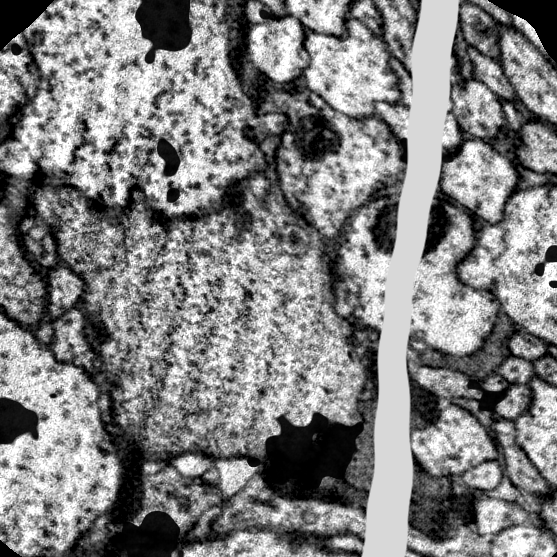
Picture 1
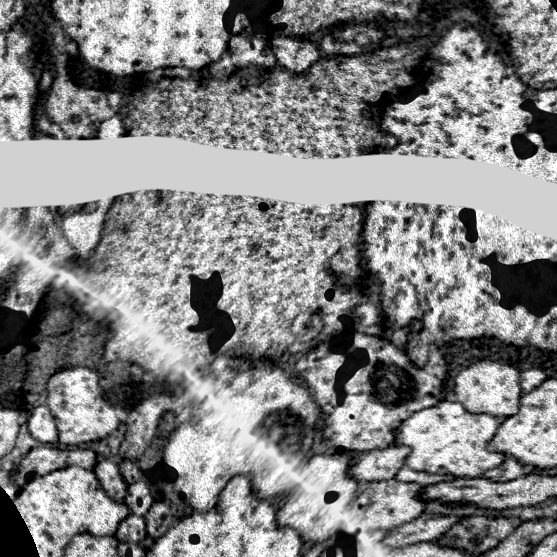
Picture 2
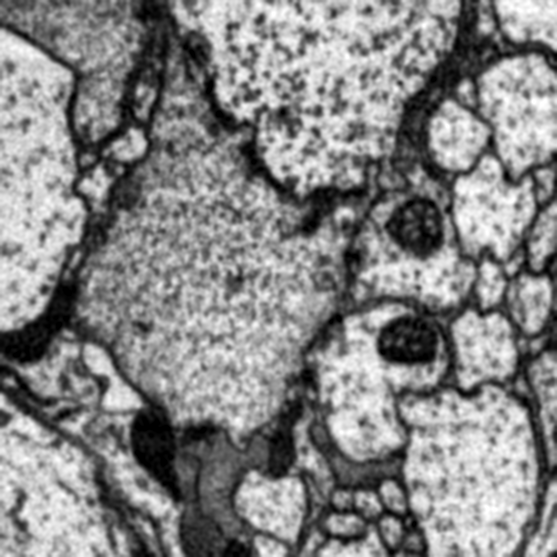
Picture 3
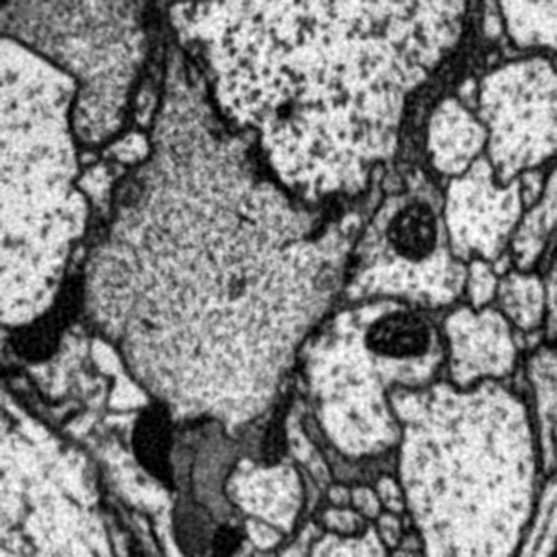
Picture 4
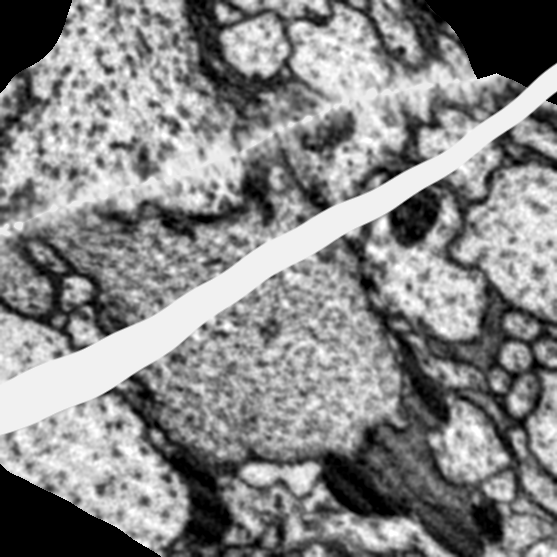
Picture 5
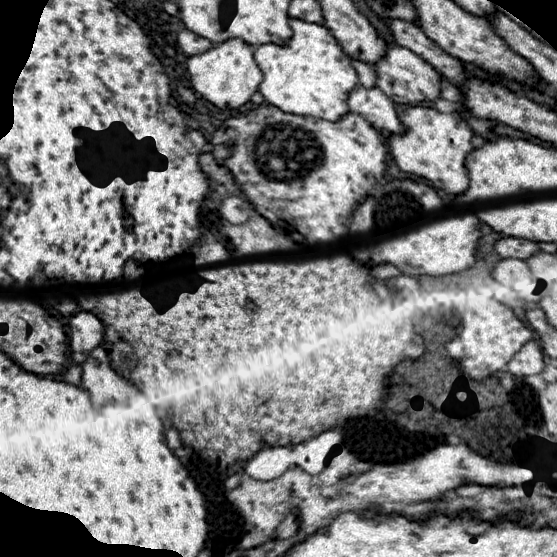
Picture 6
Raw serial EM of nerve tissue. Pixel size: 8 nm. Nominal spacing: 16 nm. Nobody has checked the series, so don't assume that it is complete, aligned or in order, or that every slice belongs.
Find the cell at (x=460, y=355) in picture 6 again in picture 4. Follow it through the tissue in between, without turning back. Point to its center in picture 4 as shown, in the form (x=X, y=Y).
(x=267, y=492)

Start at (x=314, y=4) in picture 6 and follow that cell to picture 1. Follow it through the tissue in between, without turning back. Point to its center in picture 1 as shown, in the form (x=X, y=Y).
(x=363, y=9)

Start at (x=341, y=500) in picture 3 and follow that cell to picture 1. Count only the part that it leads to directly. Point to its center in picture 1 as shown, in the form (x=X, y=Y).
(x=495, y=384)

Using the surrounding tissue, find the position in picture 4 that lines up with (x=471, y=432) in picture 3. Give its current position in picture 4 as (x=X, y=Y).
(x=467, y=428)

